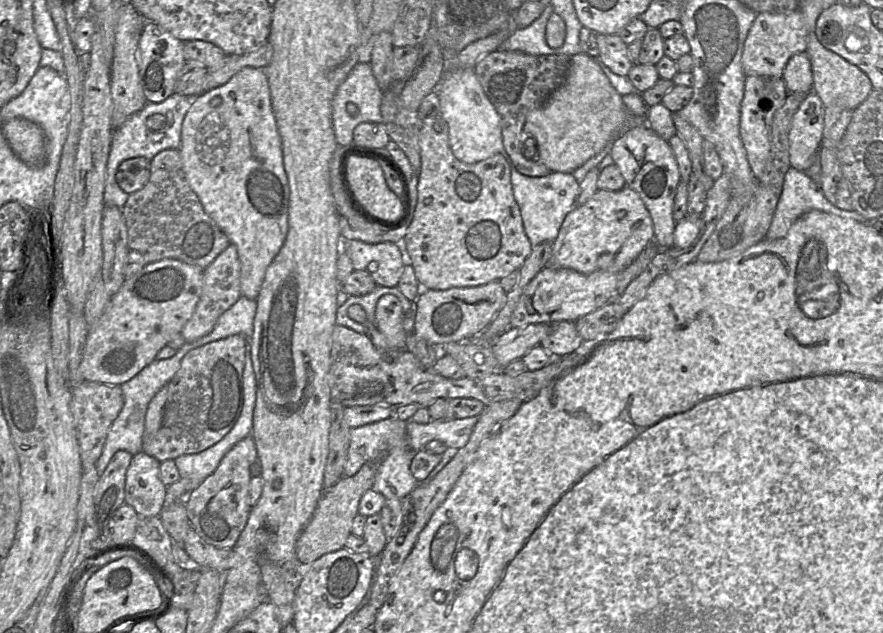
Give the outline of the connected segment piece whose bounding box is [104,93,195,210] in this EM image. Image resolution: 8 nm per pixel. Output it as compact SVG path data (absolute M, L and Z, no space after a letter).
M174 93L160 103L146 103L138 112L132 114L120 127L114 130L106 167L104 205L123 209L129 195L116 182L116 173L122 162L143 157L151 161L159 152L167 149L179 150L184 117L193 98Z

